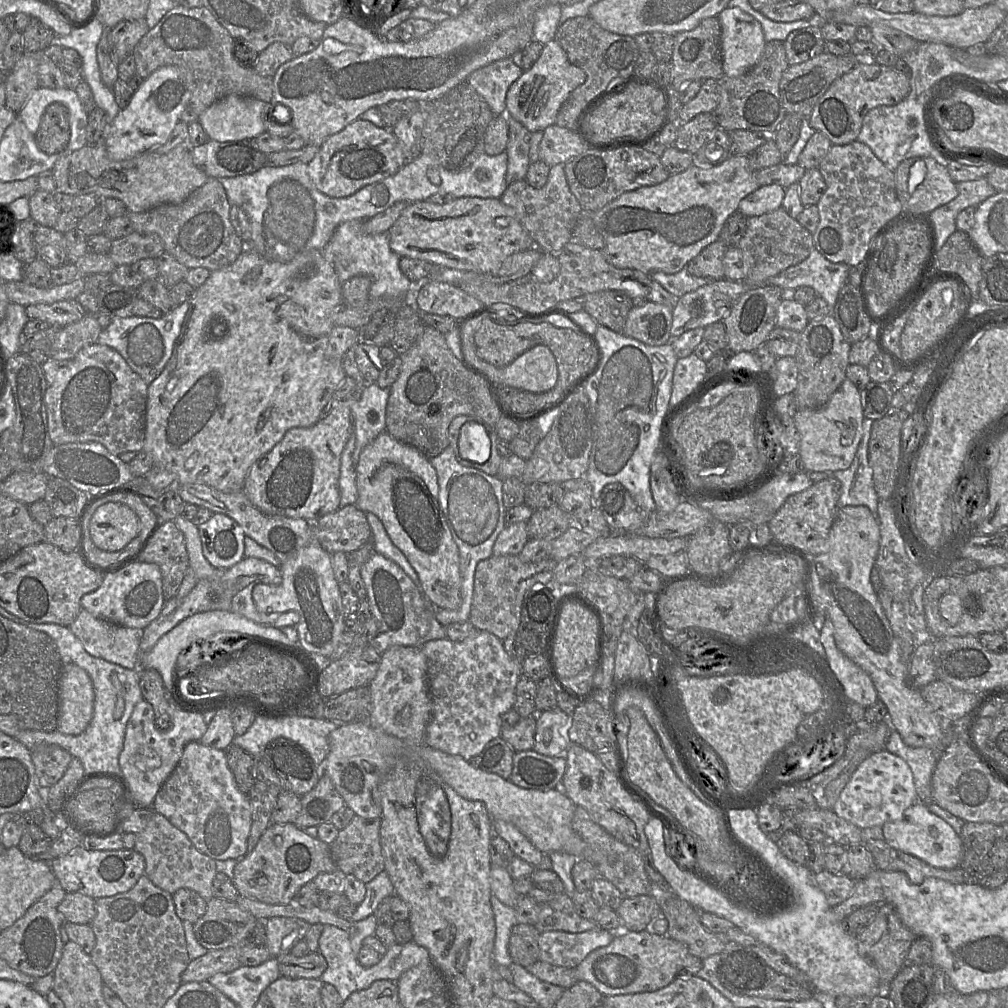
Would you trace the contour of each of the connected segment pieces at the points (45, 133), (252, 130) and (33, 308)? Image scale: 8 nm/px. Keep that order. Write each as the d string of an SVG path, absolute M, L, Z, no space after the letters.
M49 104L34 135L40 151L47 155L63 154L71 139L70 113L66 104Z
M231 94L208 107L199 115L198 122L211 140L250 140L266 132L263 122L266 105L253 97Z
M77 299L29 305L25 307L25 311L29 319L41 320L53 327L72 324L87 313Z

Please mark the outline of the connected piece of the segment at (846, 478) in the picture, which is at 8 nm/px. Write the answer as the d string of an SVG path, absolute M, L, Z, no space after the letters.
M863 420L863 436L851 466L845 470L834 471L834 477L841 482L840 507L863 505L869 508L877 519L879 497L876 493L872 468L868 460L868 443L873 420Z

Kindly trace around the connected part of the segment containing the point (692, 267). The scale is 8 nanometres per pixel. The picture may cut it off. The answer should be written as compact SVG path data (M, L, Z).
M717 240L705 247L686 265L689 274L717 281L724 279L723 258L728 246Z

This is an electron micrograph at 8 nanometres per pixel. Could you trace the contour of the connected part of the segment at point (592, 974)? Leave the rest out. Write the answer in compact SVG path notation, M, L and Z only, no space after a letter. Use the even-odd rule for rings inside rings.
M650 928L620 931L609 945L591 952L575 969L577 981L591 983L604 997L653 992L672 983L684 971L690 956L686 944L653 933Z

